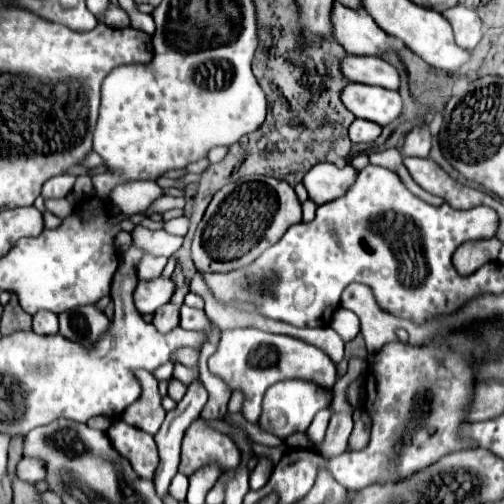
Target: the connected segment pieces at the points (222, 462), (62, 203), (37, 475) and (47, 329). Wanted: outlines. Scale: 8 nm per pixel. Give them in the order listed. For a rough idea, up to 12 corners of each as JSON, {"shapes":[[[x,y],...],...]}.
{"shapes":[[[196,421],[184,435],[178,471],[240,465],[228,435]],[[50,199],[46,209],[62,219],[72,213],[68,199]],[[24,457],[18,463],[18,477],[38,483],[46,477],[40,457]],[[38,311],[32,329],[38,335],[58,333],[58,315]]]}

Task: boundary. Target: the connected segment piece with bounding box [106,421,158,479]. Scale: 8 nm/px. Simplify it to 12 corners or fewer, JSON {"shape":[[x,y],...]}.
{"shape":[[124,421],[106,433],[144,479],[154,477],[158,451],[152,435]]}

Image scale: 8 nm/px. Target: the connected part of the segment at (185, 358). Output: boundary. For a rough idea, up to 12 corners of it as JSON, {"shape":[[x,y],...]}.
{"shape":[[182,349],[174,359],[186,367],[198,367],[200,351]]}

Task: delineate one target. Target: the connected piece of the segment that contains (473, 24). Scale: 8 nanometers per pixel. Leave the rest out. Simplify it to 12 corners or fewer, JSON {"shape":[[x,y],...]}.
{"shape":[[456,5],[442,15],[456,43],[474,49],[484,37],[484,23],[474,9]]}

